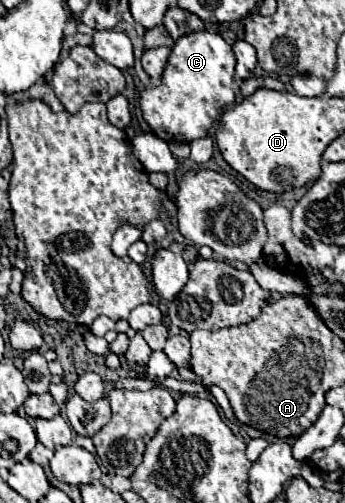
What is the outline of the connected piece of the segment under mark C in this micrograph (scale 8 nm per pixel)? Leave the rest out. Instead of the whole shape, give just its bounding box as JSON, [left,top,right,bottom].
[139,30,235,142]

